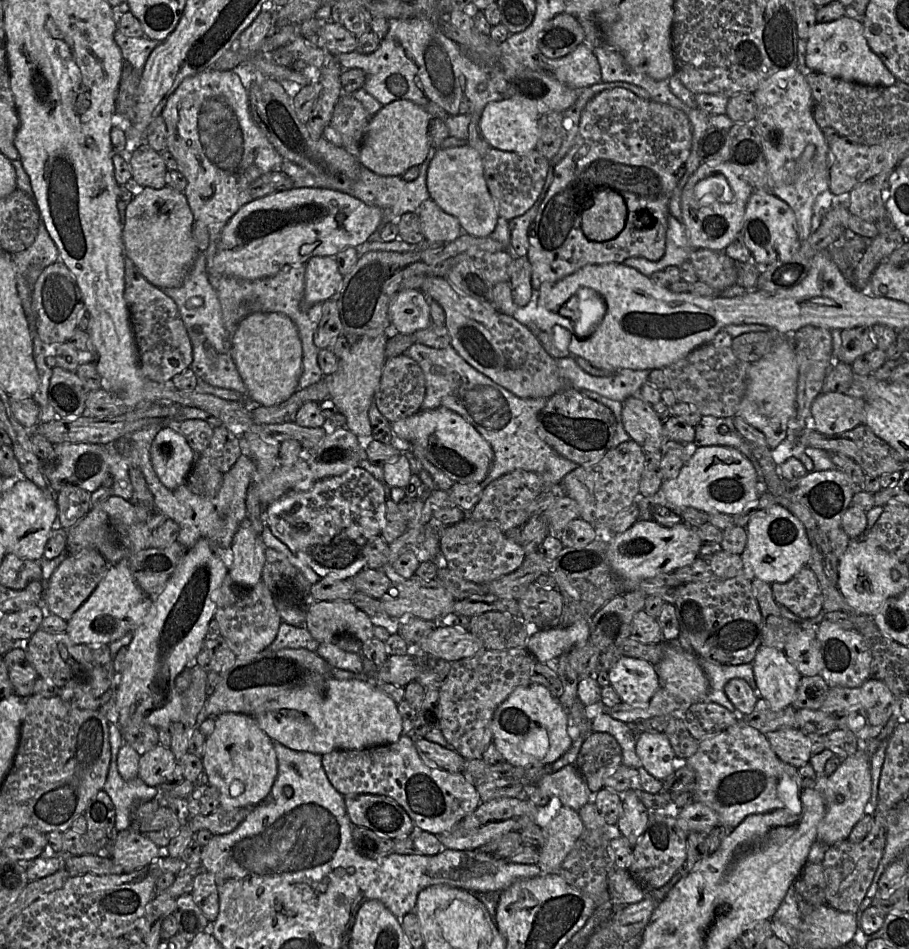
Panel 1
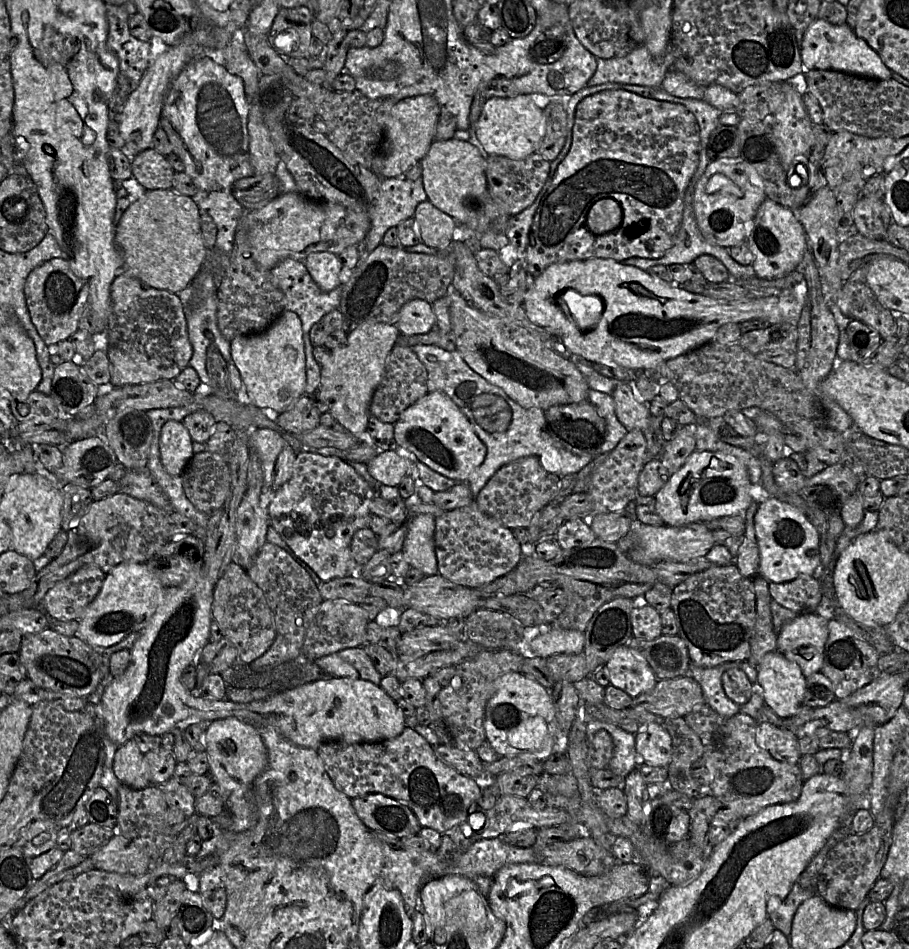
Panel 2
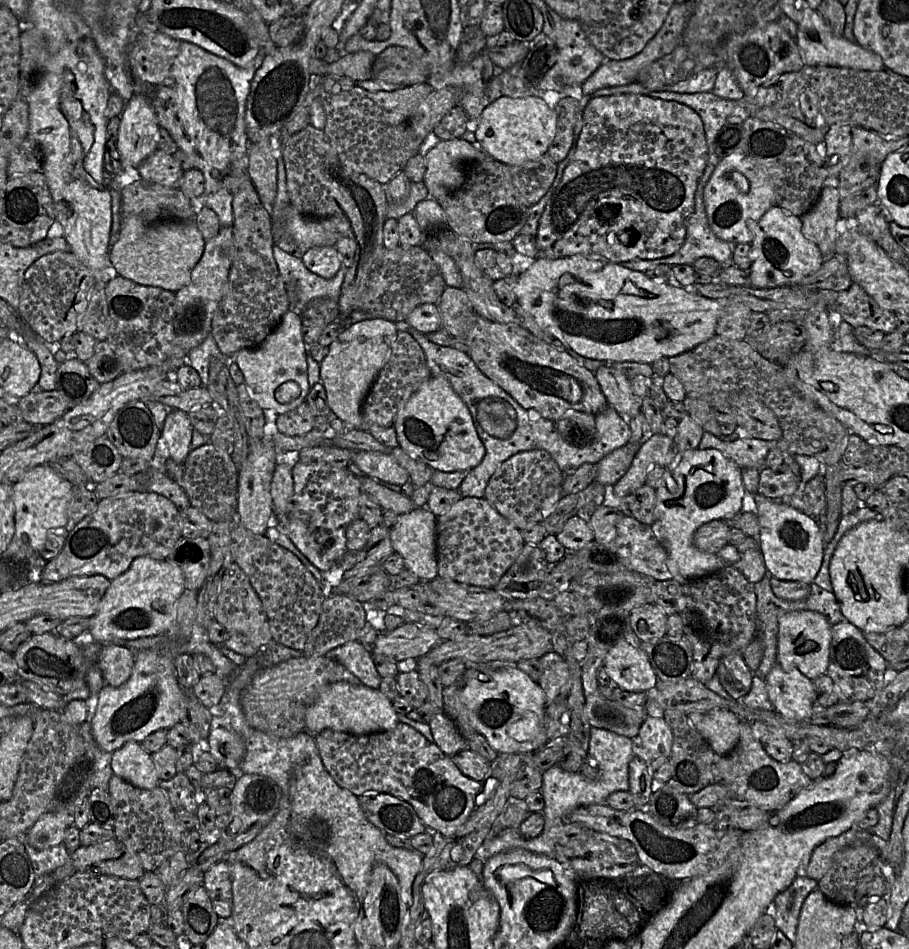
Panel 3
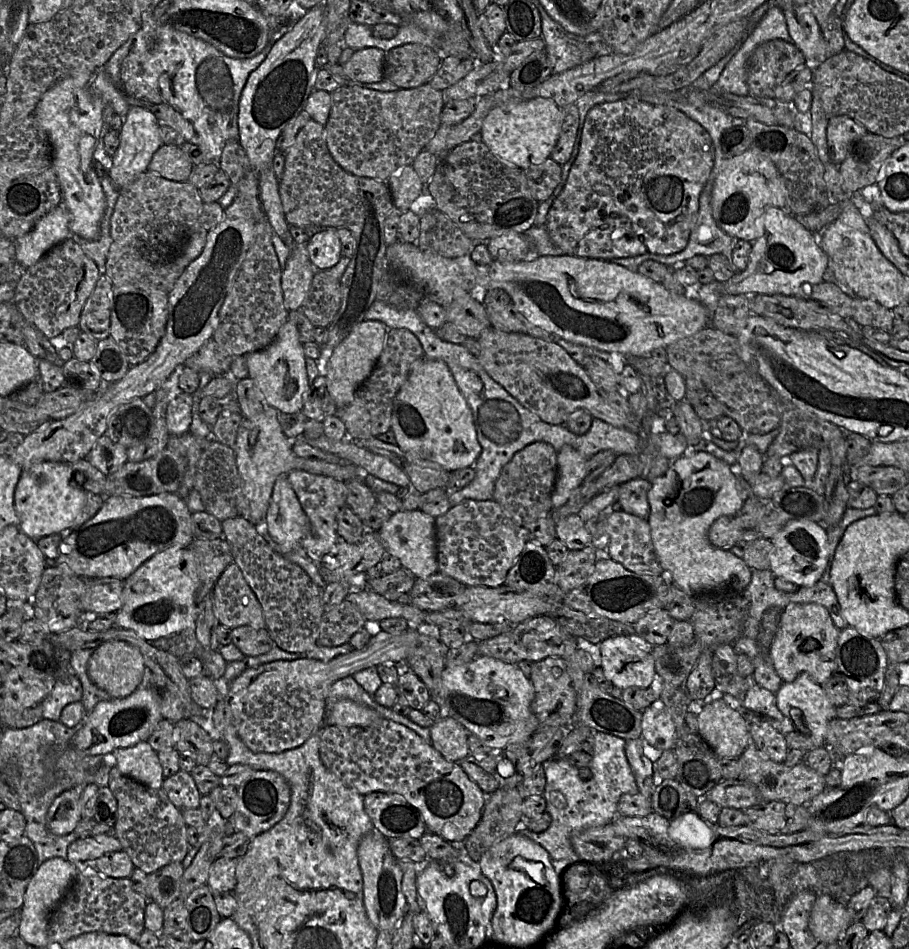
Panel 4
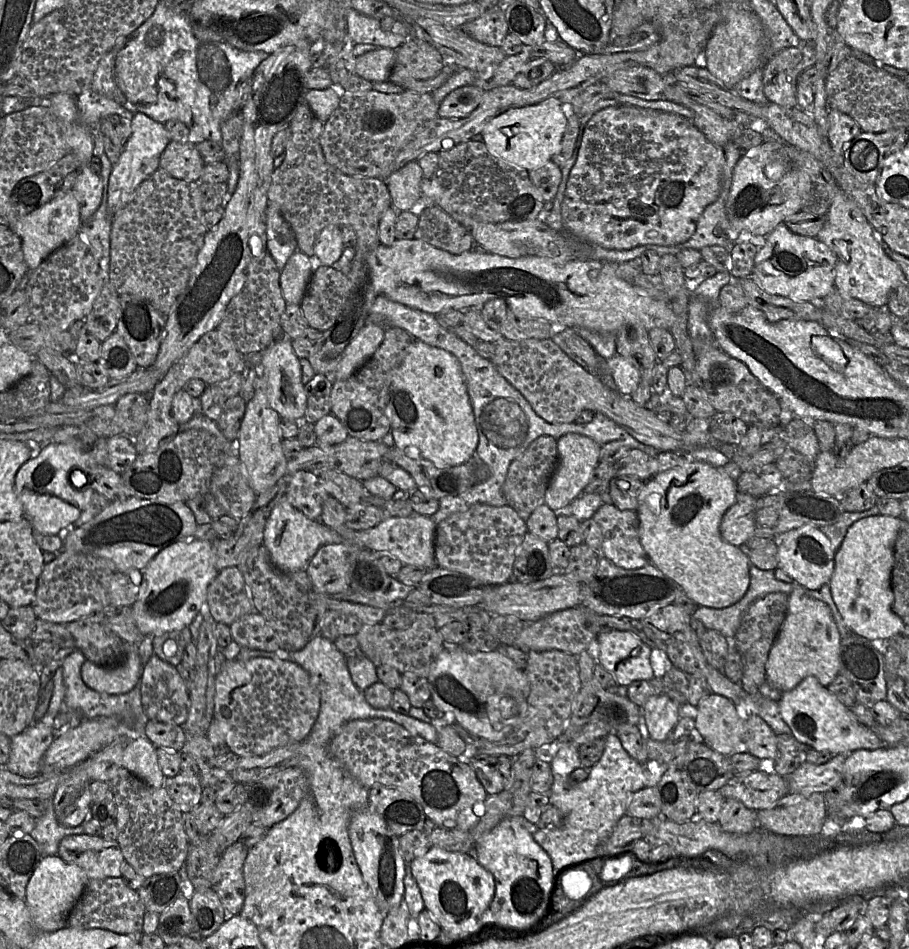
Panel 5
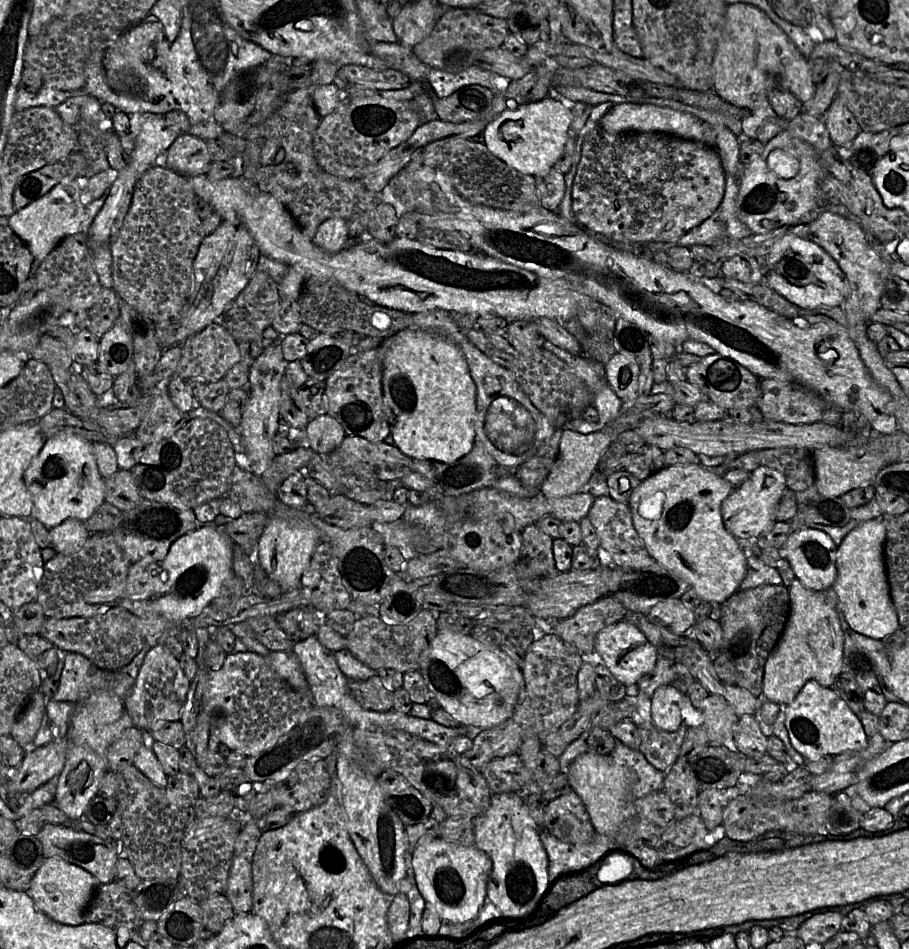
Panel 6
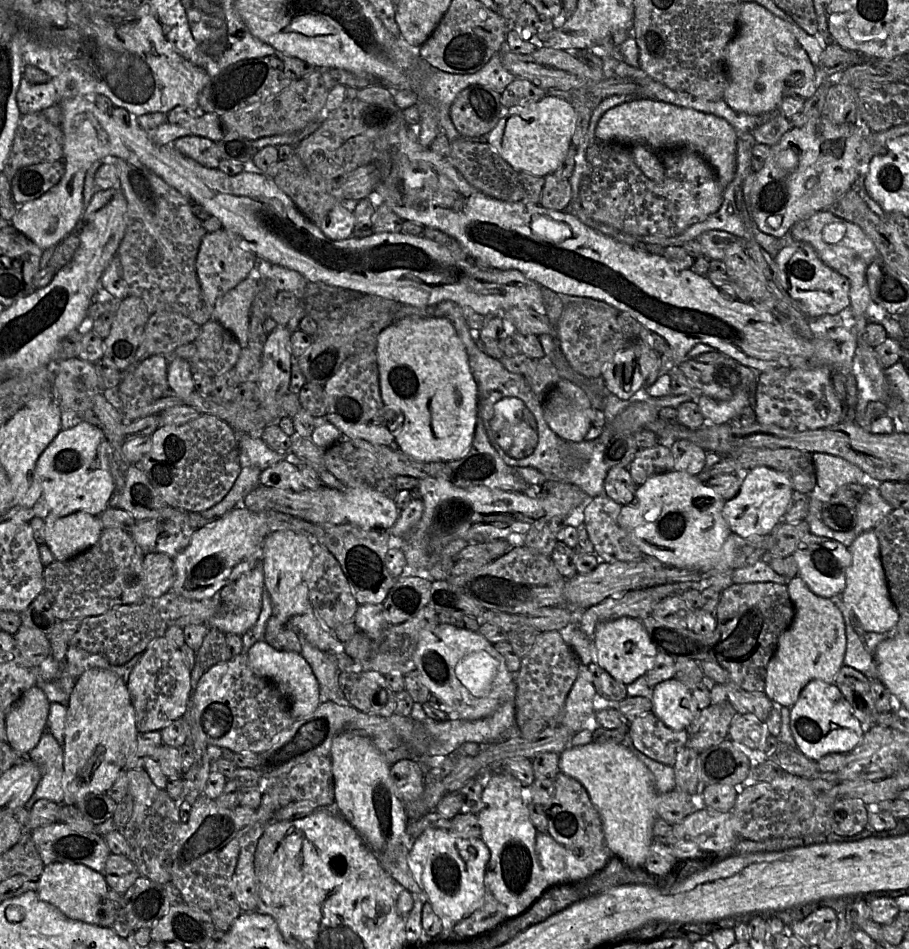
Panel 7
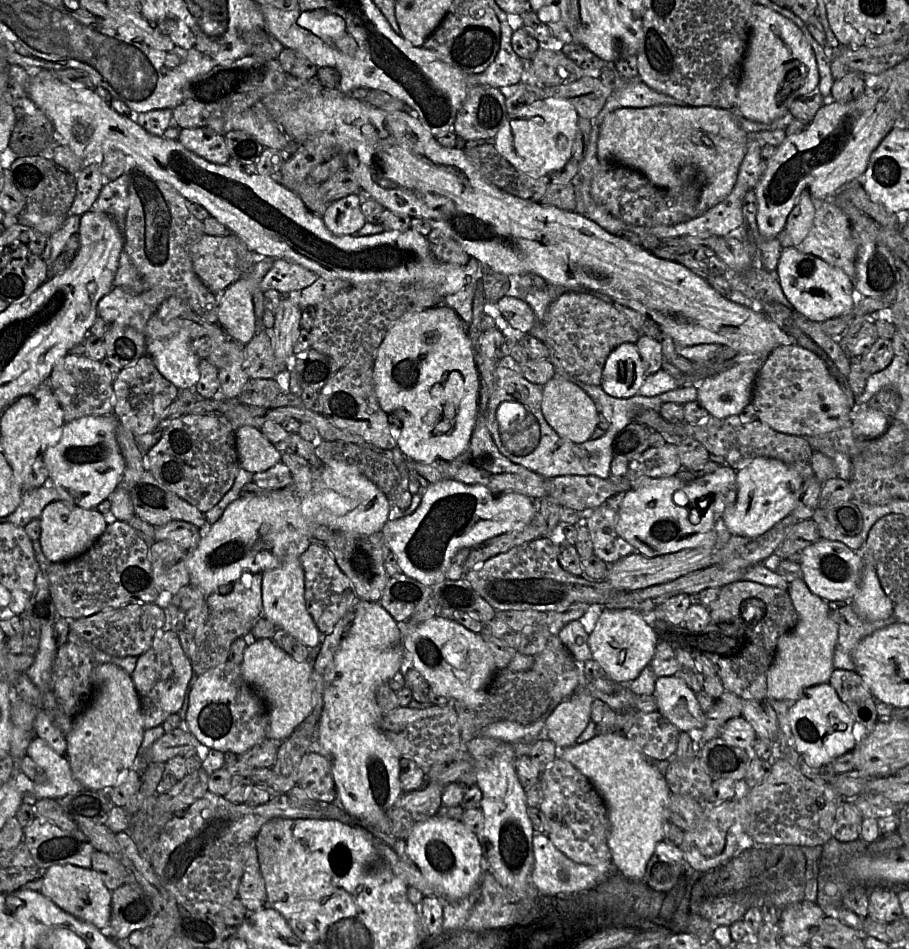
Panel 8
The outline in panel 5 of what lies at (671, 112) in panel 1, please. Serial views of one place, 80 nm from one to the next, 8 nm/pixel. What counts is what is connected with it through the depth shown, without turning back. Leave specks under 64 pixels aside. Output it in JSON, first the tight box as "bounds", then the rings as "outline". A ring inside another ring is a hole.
{"bounds":[561,104,724,250],"outline":[[[625,104],[604,108],[586,124],[578,158],[568,178],[561,206],[564,231],[613,250],[683,243],[693,235],[705,208],[719,197],[724,163],[723,148],[710,142],[679,114]]]}

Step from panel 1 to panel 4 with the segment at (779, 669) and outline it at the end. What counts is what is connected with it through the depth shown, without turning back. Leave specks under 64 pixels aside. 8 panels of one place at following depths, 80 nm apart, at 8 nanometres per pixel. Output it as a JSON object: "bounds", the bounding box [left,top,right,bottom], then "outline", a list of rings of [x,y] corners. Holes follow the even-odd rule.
{"bounds":[775,673,836,746],"outline":[[[802,673],[788,683],[782,683],[775,693],[779,711],[794,725],[796,731],[825,746],[829,722],[835,718],[836,707],[831,703],[821,685],[808,674]]]}

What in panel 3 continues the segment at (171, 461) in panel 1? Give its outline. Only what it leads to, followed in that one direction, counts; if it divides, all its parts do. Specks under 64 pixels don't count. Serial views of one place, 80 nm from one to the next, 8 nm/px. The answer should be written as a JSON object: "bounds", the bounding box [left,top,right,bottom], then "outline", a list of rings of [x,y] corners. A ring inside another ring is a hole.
{"bounds":[161,409,192,464],"outline":[[[176,409],[171,410],[161,429],[165,457],[177,464],[184,464],[192,450],[192,432],[188,413]]]}

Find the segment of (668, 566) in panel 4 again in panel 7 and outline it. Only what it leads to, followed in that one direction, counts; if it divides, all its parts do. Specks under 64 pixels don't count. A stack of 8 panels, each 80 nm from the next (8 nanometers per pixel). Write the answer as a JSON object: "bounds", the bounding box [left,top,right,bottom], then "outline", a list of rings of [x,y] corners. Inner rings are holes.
{"bounds":[619,470,731,574],"outline":[[[671,470],[637,485],[634,499],[622,506],[619,524],[645,555],[666,566],[729,574],[729,569],[719,566],[719,556],[731,534],[722,515],[724,502],[696,475]]]}

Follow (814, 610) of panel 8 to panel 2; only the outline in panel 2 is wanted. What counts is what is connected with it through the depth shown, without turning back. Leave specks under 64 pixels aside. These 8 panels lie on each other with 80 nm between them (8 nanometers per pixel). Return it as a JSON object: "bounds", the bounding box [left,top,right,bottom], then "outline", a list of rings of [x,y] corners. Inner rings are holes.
{"bounds":[776,613,827,678],"outline":[[[816,613],[798,614],[778,633],[776,651],[796,663],[805,678],[822,669],[827,622]]]}

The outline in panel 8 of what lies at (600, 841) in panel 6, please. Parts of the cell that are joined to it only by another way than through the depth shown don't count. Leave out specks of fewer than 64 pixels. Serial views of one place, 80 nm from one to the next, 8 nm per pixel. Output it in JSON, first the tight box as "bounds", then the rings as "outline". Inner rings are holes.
{"bounds":[531,834,617,898],"outline":[[[534,834],[533,840],[534,868],[531,884],[539,892],[540,898],[555,898],[558,895],[571,895],[590,892],[598,888],[598,883],[608,872],[617,872],[611,859],[596,865],[576,863],[559,851],[547,835]]]}

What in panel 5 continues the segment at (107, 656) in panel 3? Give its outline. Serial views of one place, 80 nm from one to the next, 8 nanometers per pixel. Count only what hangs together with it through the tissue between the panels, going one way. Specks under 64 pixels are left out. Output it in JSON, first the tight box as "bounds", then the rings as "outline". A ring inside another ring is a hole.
{"bounds":[81,642,142,694],"outline":[[[124,642],[124,657],[114,667],[102,667],[86,659],[81,676],[91,689],[106,694],[125,694],[132,690],[142,675],[138,644]]]}

